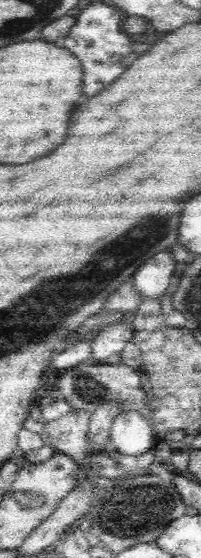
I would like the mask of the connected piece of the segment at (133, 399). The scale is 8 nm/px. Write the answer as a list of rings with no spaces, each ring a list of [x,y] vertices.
[[[120,363],[80,365],[55,375],[57,376],[56,389],[67,398],[72,410],[82,410],[91,416],[97,406],[114,404],[118,408],[118,414],[138,412],[141,415],[147,415],[147,409],[150,405],[149,397],[141,387],[141,373],[136,368]]]

